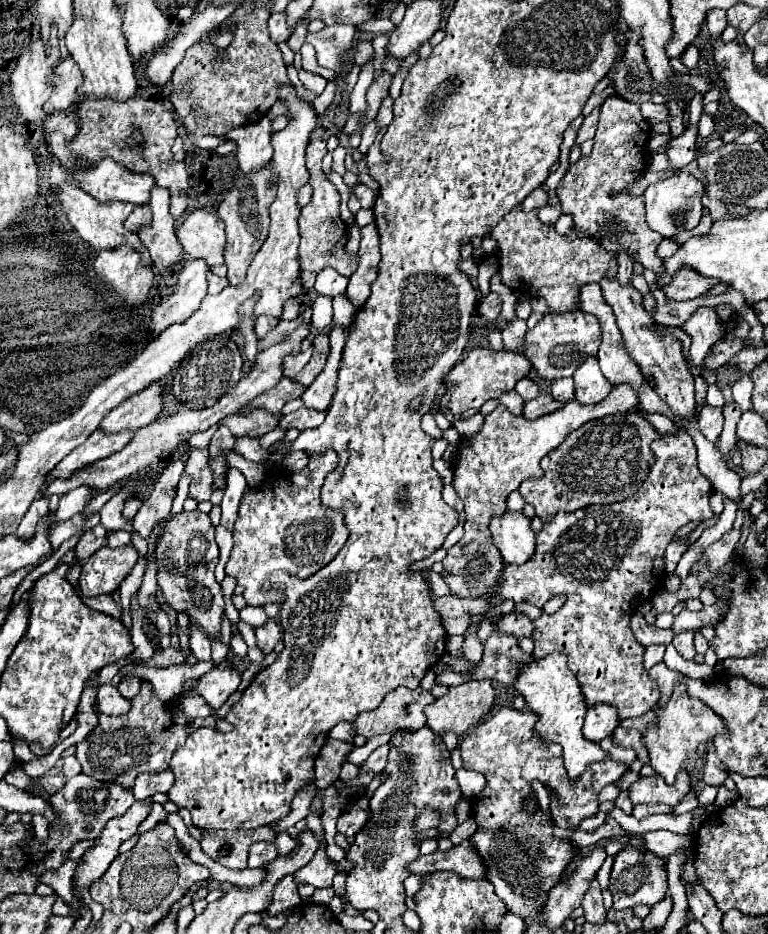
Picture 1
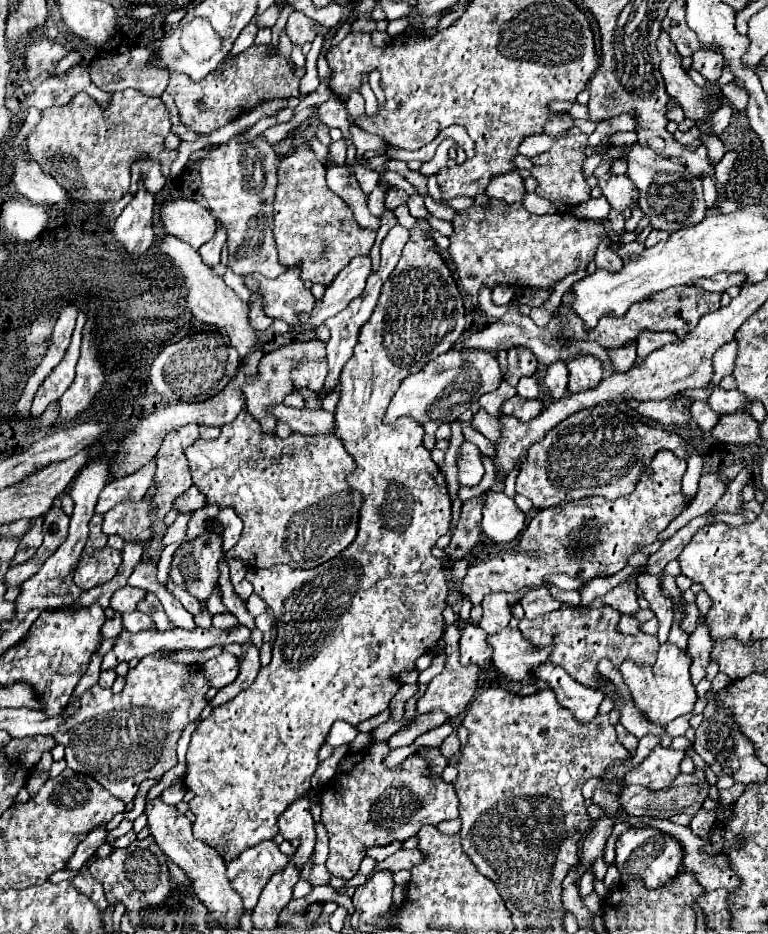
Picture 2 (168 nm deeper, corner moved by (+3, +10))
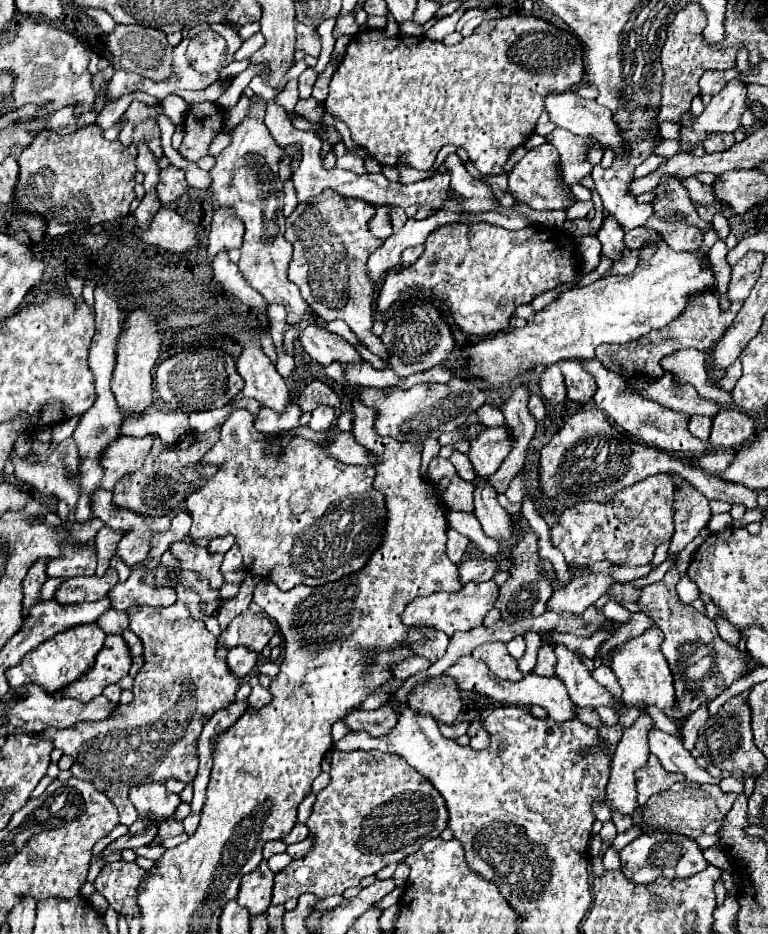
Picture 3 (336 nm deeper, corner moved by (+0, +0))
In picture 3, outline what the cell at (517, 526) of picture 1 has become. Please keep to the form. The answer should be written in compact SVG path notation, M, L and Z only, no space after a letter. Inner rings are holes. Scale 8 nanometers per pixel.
M481 480L475 482L475 518L481 522L481 528L493 540L509 540L513 530L513 518L497 502L495 488Z

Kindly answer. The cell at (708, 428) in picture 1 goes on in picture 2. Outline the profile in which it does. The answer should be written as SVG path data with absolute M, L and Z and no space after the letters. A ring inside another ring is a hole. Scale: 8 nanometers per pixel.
M696 400L690 406L690 414L692 414L692 422L702 430L712 430L720 418L716 412L712 412L712 408L704 400Z

